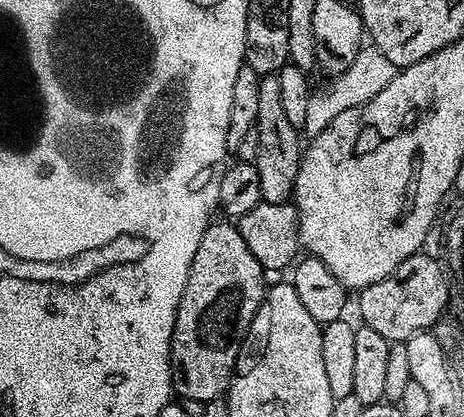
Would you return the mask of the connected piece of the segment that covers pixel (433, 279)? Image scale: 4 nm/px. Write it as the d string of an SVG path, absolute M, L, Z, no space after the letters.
M421 251L406 258L386 279L359 290L360 318L389 341L408 341L415 333L431 330L448 309L448 278L443 264Z

